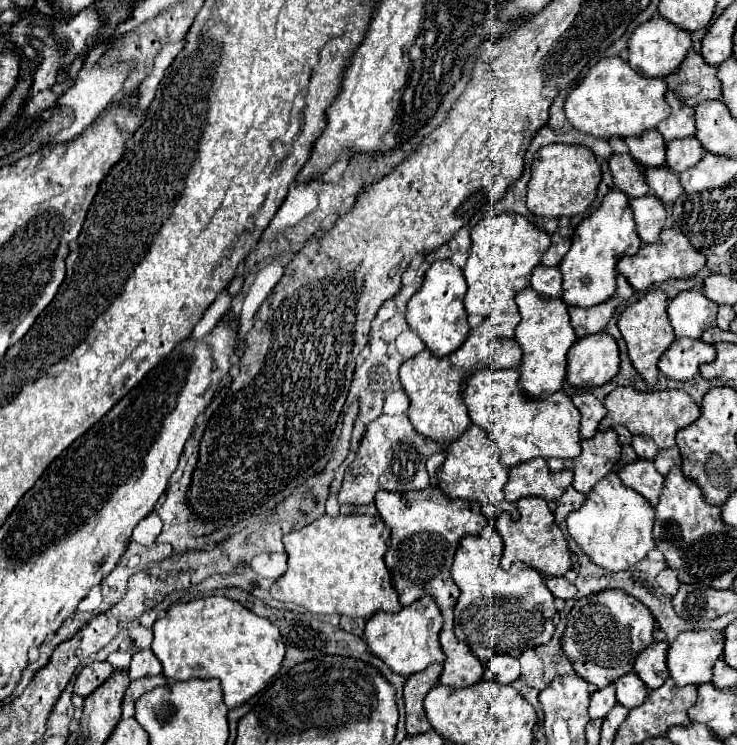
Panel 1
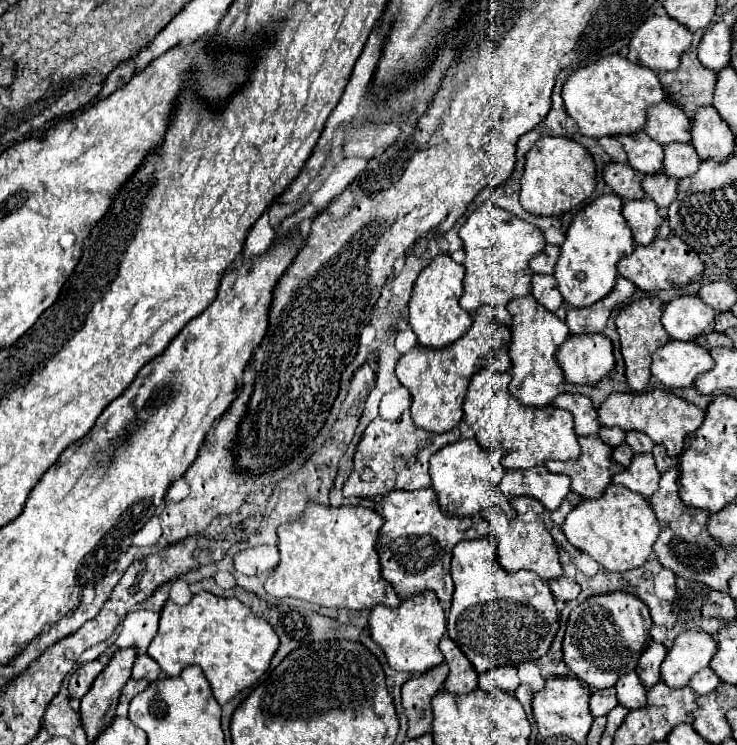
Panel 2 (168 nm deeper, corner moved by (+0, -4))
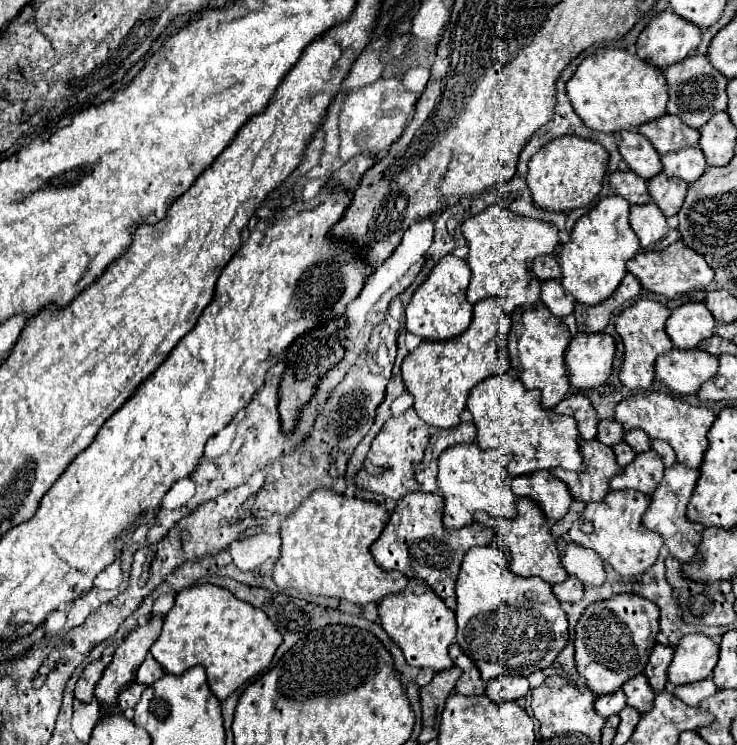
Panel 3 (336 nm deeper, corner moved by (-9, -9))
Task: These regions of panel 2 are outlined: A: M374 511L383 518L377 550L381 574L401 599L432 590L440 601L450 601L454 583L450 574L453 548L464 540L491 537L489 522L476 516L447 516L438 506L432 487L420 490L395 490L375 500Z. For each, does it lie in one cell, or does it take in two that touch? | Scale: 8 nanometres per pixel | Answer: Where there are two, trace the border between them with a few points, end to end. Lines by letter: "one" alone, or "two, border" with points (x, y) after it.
A: one

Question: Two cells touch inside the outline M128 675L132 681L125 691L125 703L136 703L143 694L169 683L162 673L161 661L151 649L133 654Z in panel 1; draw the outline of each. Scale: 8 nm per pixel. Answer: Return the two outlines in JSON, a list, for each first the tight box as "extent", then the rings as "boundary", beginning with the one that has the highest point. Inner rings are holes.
[{"extent":[128,649,162,680],"boundary":[[[140,649],[139,652],[133,654],[131,666],[128,669],[130,680],[139,680],[159,674],[162,674],[161,661],[151,649]]]},{"extent":[125,674,169,703],"boundary":[[[159,674],[153,677],[145,677],[139,680],[130,682],[127,690],[125,691],[125,703],[136,703],[140,696],[169,683],[164,674]]]}]

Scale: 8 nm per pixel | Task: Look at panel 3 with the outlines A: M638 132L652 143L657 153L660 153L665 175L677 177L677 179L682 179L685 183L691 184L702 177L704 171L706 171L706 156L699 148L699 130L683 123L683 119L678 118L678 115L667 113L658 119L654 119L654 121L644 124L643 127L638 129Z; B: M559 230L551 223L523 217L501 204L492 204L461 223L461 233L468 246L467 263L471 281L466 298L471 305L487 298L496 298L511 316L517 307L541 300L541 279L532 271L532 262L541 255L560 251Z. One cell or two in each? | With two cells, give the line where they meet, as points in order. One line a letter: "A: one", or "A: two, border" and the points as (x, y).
A: two, border (698, 147), (687, 147), (661, 156)
B: one

